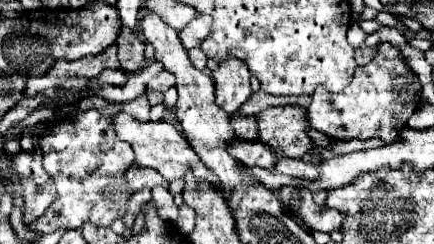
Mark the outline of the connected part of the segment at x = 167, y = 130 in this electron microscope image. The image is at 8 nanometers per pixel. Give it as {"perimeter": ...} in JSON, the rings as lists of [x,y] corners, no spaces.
{"perimeter":[[[119,111],[115,117],[113,117],[113,127],[115,127],[115,133],[119,139],[127,141],[133,151],[135,151],[135,163],[139,167],[153,167],[157,169],[167,181],[173,181],[173,179],[181,179],[183,173],[187,171],[193,171],[195,175],[195,181],[207,181],[211,183],[217,191],[221,191],[221,181],[213,177],[213,173],[199,161],[197,153],[191,149],[187,137],[173,125],[173,123],[167,123],[167,121],[159,121],[159,123],[153,123],[153,121],[137,121],[133,119],[131,115]]]}

